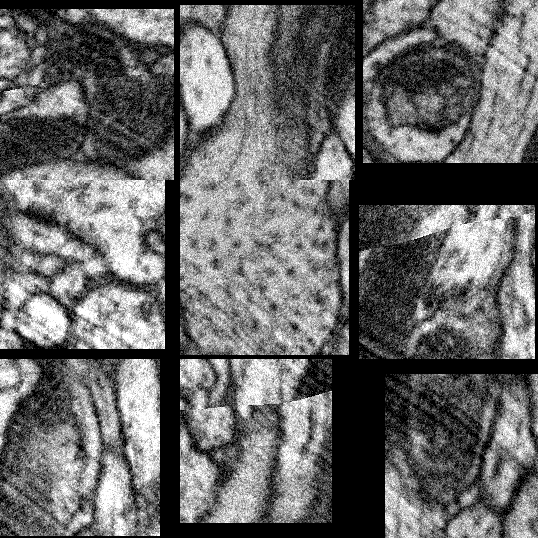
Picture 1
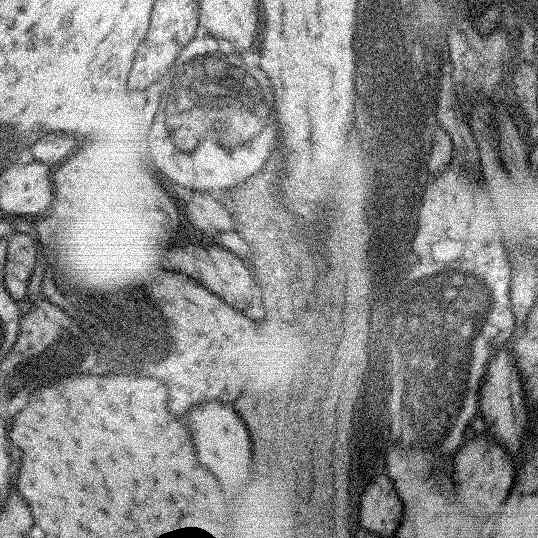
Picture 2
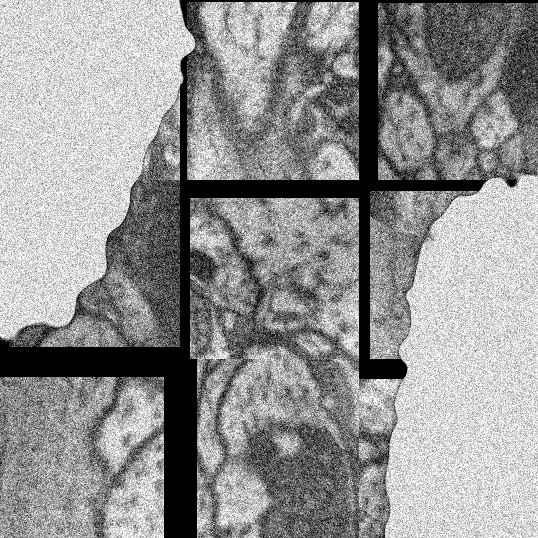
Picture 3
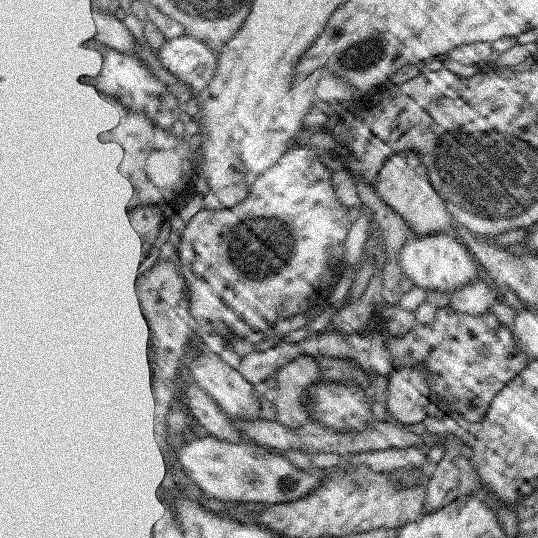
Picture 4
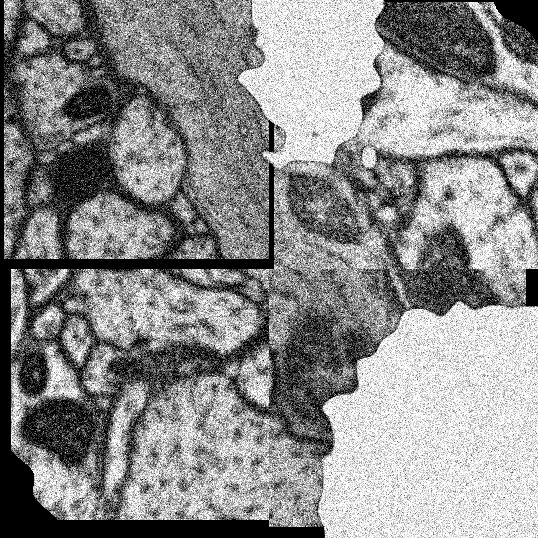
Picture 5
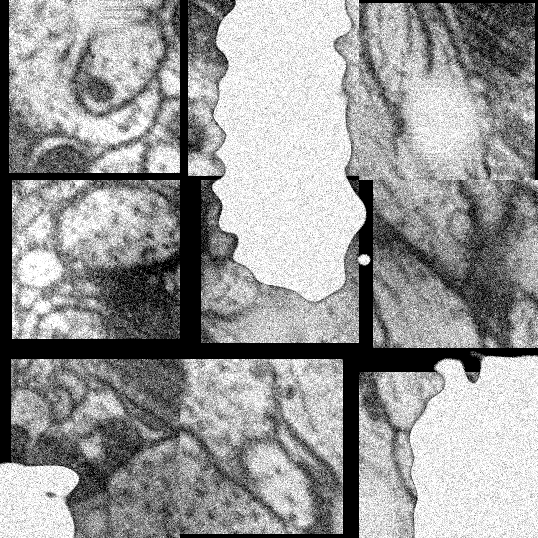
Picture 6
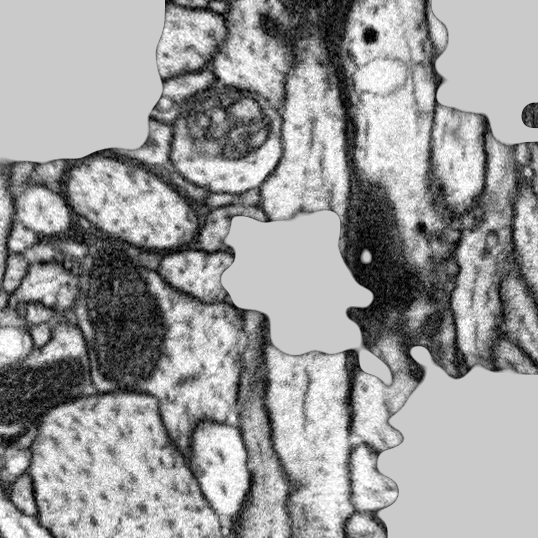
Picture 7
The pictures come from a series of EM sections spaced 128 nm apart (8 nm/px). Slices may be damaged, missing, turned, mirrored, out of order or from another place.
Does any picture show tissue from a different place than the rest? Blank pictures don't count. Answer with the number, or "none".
4

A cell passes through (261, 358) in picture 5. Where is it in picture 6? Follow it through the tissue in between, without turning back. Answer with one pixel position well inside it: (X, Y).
(287, 486)

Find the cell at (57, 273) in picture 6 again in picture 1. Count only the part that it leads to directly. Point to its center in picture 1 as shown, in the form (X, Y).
(43, 323)

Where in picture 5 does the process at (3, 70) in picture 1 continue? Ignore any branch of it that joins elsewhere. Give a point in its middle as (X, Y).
(77, 340)

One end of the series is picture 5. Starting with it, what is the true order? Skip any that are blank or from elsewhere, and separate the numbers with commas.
5, 3, 2, 1, 7, 6

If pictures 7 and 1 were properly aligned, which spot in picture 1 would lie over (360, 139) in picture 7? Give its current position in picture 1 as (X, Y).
(537, 136)

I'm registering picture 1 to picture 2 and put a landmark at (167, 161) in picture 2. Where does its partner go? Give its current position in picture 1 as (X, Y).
(386, 137)

